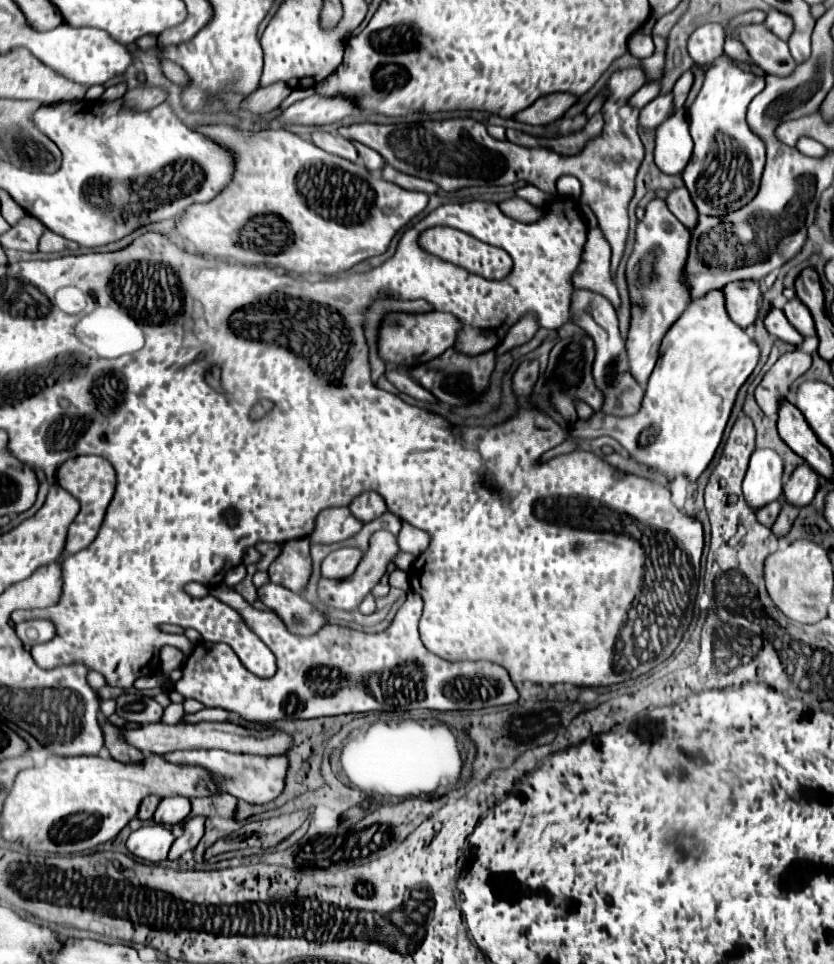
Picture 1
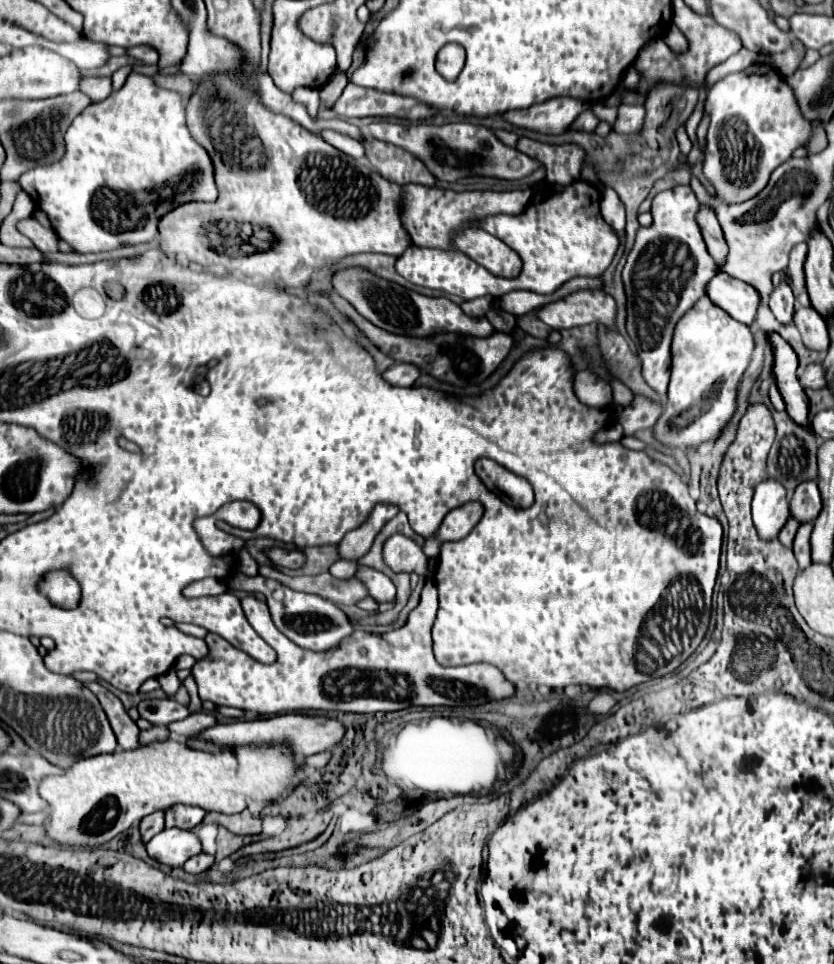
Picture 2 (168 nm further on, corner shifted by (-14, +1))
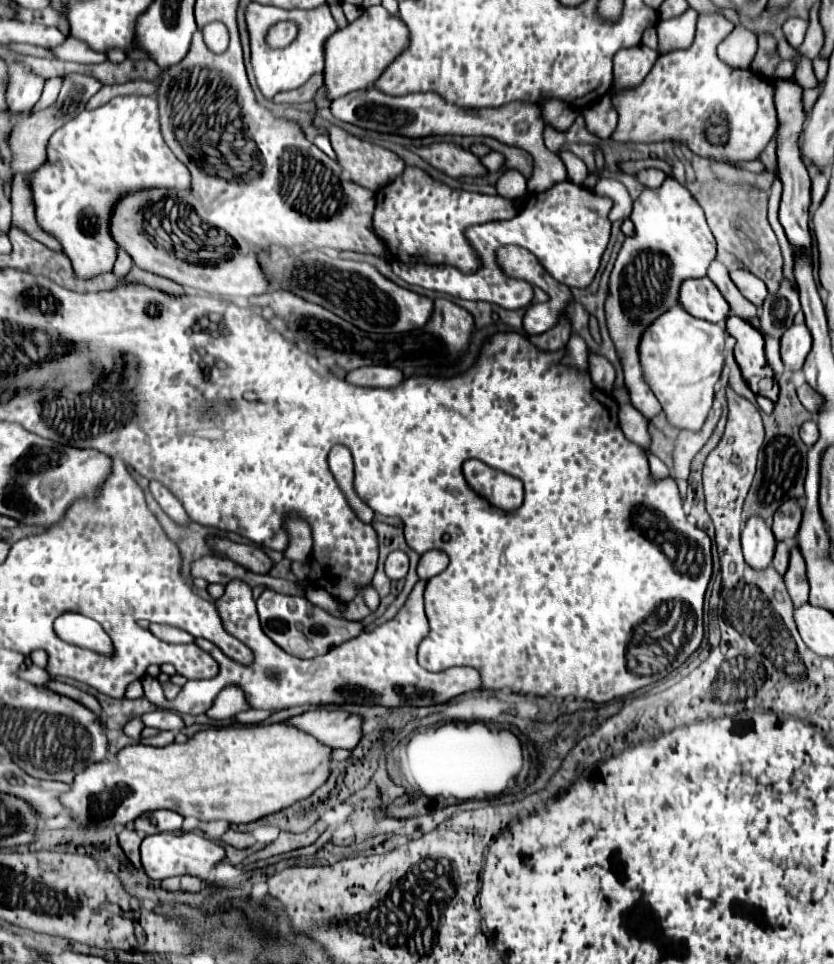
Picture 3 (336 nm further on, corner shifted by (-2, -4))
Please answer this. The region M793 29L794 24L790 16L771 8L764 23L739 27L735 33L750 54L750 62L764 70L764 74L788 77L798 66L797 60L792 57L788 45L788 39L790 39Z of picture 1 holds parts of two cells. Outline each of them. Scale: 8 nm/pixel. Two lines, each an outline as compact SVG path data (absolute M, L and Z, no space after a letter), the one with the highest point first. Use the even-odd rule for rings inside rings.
M771 8L764 20L764 26L778 36L781 40L788 41L794 29L793 20L790 16Z
M763 23L739 27L735 33L750 54L750 62L764 70L764 74L788 77L798 66L788 41L774 35Z

